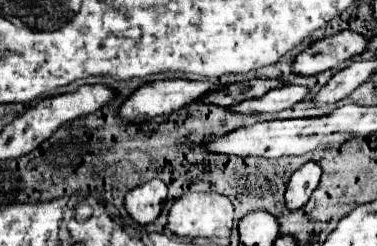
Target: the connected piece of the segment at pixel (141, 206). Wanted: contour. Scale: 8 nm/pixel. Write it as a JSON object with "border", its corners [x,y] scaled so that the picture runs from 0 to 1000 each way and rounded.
{"border":[[[403,728],[403,736],[340,776],[334,809],[329,809],[329,841],[361,907],[393,915],[424,874],[440,793],[446,793],[446,768],[440,768],[435,736]]]}

